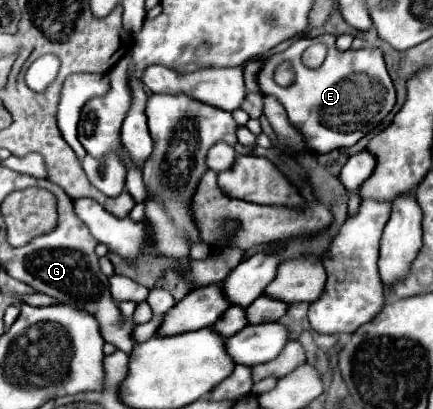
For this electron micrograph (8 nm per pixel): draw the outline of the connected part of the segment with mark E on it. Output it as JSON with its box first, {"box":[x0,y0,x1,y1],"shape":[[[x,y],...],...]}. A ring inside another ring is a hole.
{"box":[258,35,396,153],"shape":[[[336,35],[302,37],[294,41],[286,51],[272,55],[258,73],[258,87],[262,95],[272,95],[284,105],[288,119],[296,129],[300,129],[300,133],[308,141],[310,151],[314,153],[328,153],[332,149],[356,145],[392,111],[396,103],[396,89],[386,71],[382,51],[338,51]],[[312,43],[324,43],[328,47],[328,57],[318,69],[308,69],[300,59],[304,49]],[[282,61],[290,61],[296,71],[296,81],[290,87],[278,87],[272,79],[274,69]]]}

